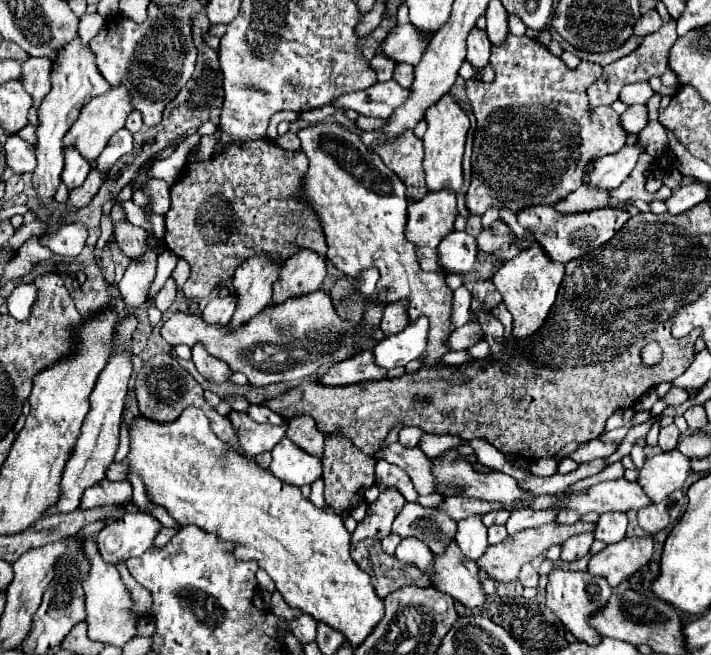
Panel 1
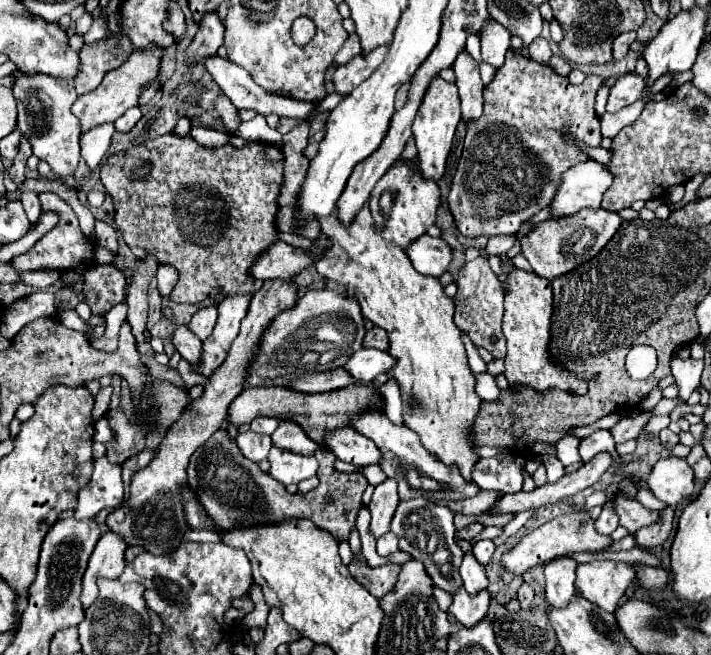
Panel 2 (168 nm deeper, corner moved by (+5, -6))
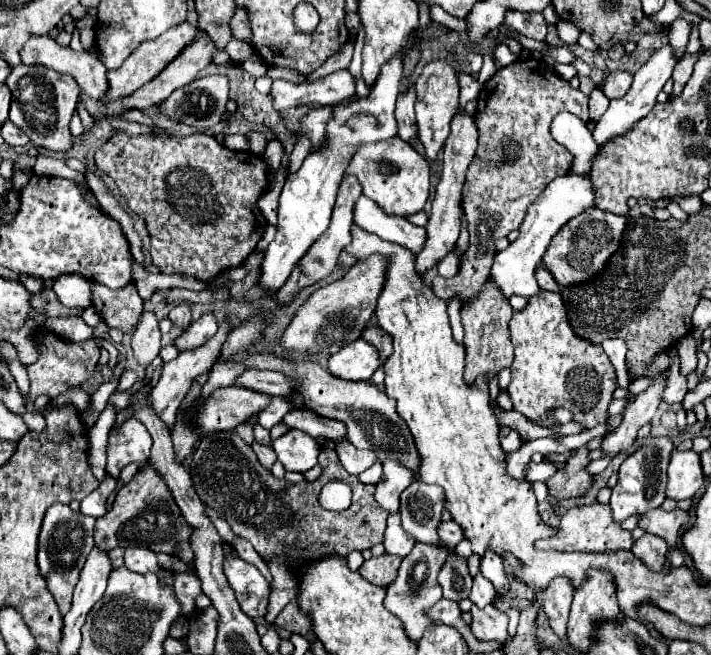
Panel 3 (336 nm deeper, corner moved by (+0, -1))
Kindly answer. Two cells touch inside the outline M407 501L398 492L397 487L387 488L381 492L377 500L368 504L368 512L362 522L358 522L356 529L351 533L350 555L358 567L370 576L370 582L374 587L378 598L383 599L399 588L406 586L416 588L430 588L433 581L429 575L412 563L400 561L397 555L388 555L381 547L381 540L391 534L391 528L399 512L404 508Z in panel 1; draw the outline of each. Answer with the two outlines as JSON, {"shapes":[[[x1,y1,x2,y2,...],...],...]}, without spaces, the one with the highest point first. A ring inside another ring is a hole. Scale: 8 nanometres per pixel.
{"shapes":[[[397,487,387,488,377,500,368,504,368,512,362,522,358,522,351,533,351,543,367,538,383,540,391,534,391,528,399,512,407,501]],[[367,538,351,543,350,555,358,567,369,574,370,582,380,599,406,586,430,588,433,585,431,577,418,566,400,561,395,554,386,554,380,540]]]}

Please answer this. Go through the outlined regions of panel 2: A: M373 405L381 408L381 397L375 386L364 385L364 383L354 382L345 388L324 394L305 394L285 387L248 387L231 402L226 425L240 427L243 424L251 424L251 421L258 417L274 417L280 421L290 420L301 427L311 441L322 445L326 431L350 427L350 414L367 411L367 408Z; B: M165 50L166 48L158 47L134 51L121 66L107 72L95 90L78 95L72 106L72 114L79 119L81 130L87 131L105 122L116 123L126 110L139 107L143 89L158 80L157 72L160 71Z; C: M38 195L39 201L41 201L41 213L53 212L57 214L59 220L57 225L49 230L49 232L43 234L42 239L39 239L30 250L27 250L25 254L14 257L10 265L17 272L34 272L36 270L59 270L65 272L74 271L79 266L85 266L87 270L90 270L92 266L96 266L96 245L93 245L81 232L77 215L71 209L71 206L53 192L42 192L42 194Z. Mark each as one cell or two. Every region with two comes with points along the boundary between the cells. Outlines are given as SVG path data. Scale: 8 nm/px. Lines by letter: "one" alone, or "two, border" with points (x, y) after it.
A: one
B: one
C: one

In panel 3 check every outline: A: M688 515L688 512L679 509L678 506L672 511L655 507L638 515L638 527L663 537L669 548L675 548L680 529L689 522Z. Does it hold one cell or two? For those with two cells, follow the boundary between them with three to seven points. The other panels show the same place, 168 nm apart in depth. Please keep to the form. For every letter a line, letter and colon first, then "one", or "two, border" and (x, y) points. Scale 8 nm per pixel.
A: one

